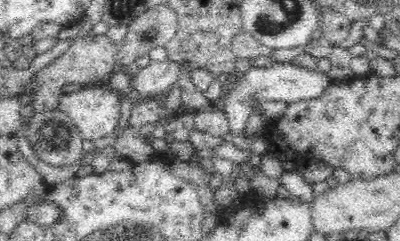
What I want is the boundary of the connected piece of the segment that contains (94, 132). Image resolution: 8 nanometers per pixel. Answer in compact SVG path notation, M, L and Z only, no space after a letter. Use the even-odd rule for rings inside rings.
M105 83L93 85L90 89L83 88L79 91L63 94L58 109L64 111L73 120L84 140L95 140L109 136L117 127L119 111L121 111L121 95Z

